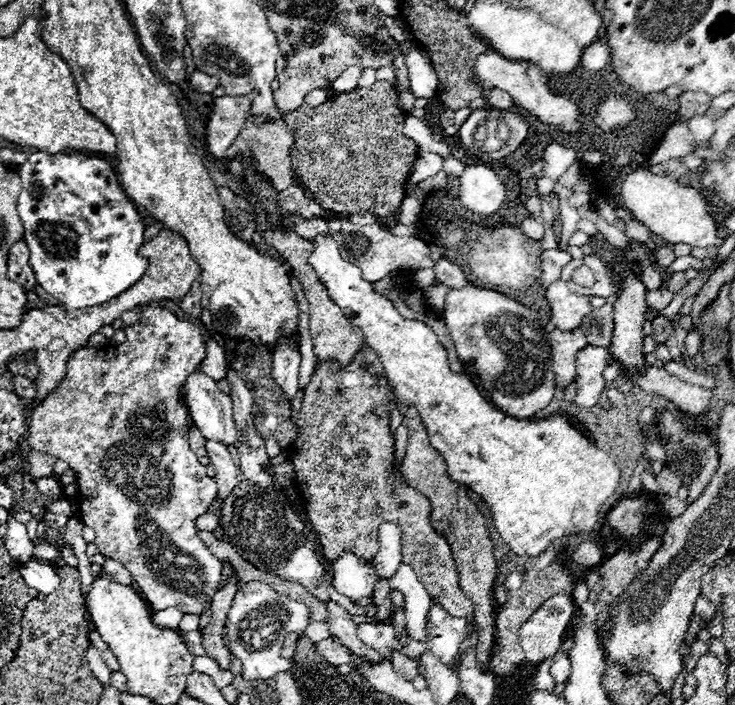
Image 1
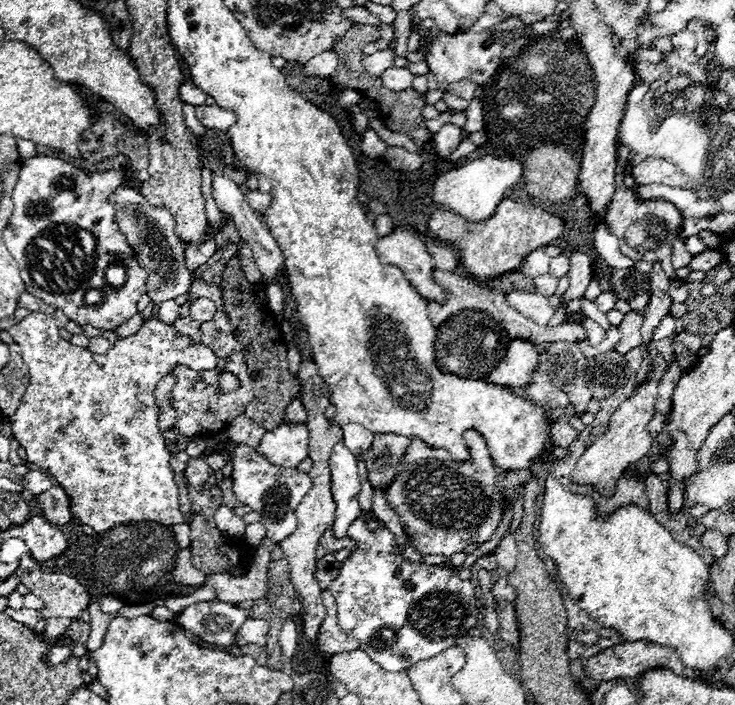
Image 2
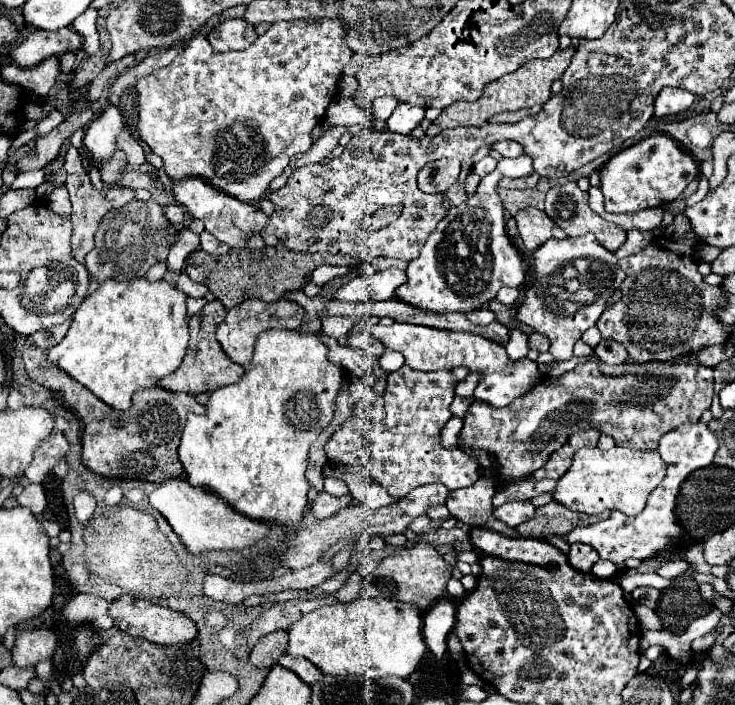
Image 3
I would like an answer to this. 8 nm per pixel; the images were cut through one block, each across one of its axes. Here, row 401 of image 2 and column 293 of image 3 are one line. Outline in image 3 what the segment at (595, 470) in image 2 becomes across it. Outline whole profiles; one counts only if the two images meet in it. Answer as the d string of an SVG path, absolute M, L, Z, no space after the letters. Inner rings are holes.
M358 598L356 602L348 602L348 604L322 606L320 610L314 610L312 614L306 614L296 624L292 624L292 628L288 630L288 636L290 636L290 642L288 642L286 654L304 656L316 668L320 668L322 674L330 674L330 676L356 674L356 676L364 676L372 680L378 680L382 676L408 678L410 674L414 674L424 654L428 652L424 644L424 636L422 636L420 610L416 610L416 606L392 602L386 598Z

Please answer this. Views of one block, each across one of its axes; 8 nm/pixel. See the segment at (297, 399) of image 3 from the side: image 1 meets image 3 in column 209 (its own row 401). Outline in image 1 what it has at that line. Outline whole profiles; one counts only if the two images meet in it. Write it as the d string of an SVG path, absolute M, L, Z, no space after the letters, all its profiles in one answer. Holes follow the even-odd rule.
M316 236L314 252L308 258L318 272L330 298L342 308L344 316L362 328L364 342L380 356L384 374L392 386L394 396L406 406L414 404L430 434L430 444L442 454L452 480L470 486L492 512L494 526L502 540L518 556L538 556L546 546L574 532L590 532L598 520L598 510L620 482L620 470L614 460L582 436L566 418L548 416L544 420L516 420L500 412L488 402L480 390L464 374L454 374L448 368L448 352L438 342L436 334L422 320L402 318L396 306L382 294L372 290L372 284L362 280L360 268L344 262L338 244L330 236Z

